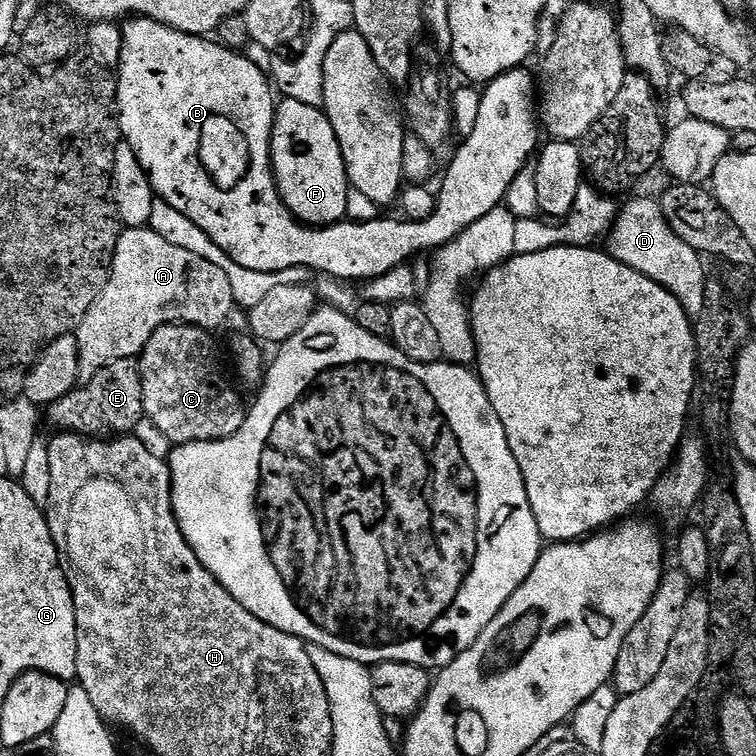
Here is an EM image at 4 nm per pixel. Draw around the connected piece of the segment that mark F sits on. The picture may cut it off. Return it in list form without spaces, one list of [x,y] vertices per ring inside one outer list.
[[[281,99],[276,105],[276,116],[272,120],[272,170],[276,177],[276,189],[280,192],[280,197],[284,199],[284,204],[292,211],[293,216],[301,224],[315,226],[318,228],[327,228],[329,224],[341,223],[348,215],[348,197],[350,195],[350,185],[348,183],[348,171],[344,165],[344,155],[338,146],[338,138],[334,134],[334,126],[330,126],[328,115],[323,108],[315,108],[306,102],[297,100]]]

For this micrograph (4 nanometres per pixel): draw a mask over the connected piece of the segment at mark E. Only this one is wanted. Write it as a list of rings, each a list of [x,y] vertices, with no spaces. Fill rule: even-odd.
[[[135,359],[119,360],[106,366],[94,379],[77,386],[60,401],[46,408],[46,416],[57,424],[57,429],[68,434],[89,438],[115,438],[135,433],[140,420],[145,419],[142,402],[142,378],[140,365]]]

